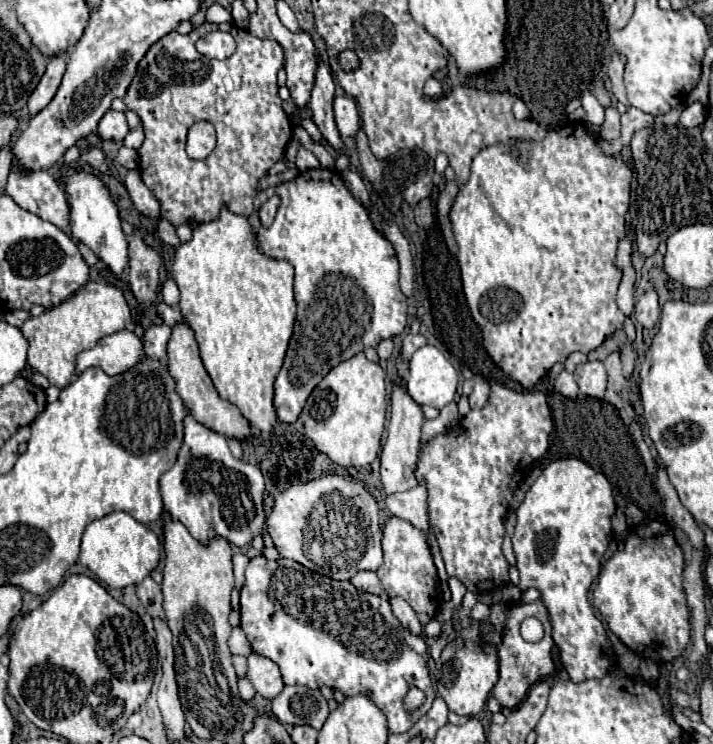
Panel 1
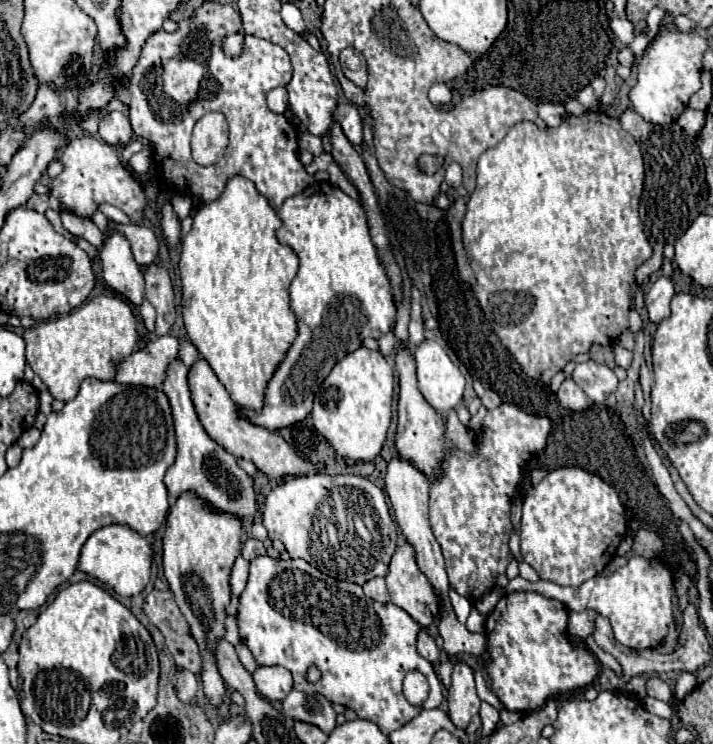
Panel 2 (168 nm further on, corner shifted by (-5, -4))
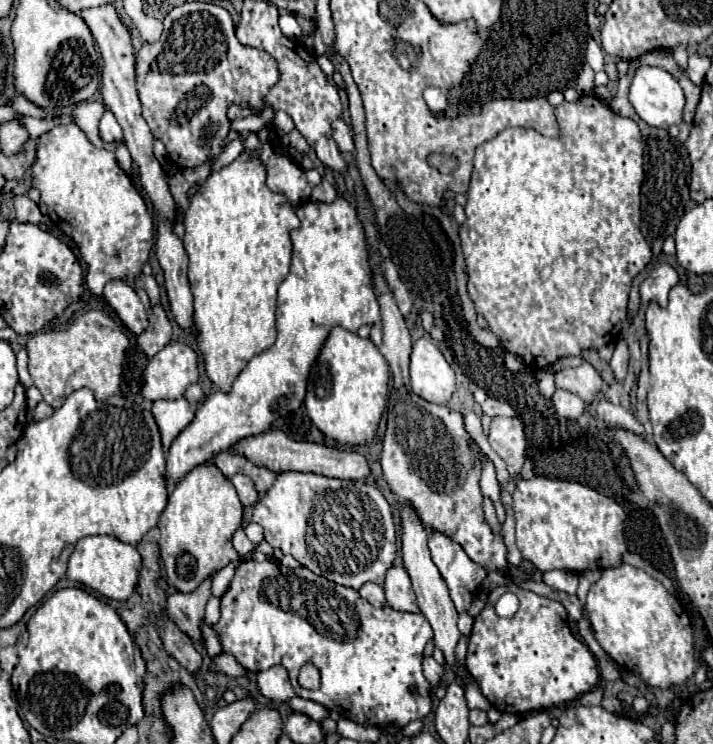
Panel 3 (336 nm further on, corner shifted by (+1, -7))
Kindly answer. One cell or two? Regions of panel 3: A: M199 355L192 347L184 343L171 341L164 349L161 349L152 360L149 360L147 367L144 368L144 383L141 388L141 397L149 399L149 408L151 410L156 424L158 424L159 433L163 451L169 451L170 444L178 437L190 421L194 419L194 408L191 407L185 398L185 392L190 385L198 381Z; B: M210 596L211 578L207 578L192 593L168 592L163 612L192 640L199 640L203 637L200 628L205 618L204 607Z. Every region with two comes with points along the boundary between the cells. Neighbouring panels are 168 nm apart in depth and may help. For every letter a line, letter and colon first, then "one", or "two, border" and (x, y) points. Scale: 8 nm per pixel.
A: two, border (184, 398), (156, 399), (150, 403)
B: one

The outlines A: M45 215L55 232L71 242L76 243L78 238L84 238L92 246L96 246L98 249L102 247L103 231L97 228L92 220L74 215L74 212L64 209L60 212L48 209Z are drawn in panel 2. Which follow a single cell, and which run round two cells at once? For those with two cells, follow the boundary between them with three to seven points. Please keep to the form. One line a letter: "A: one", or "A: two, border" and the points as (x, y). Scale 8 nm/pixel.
A: two, border (59, 212), (61, 224), (77, 238)

